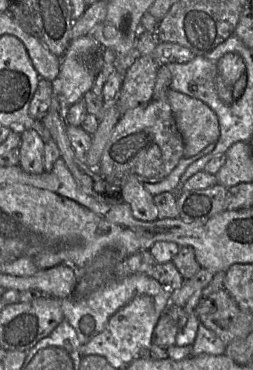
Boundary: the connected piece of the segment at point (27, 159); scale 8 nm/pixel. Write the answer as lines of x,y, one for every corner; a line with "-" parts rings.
34,127
21,130
21,142
18,147
20,154
19,166
27,173
41,174
44,170
45,142

